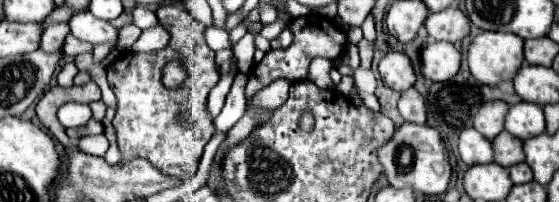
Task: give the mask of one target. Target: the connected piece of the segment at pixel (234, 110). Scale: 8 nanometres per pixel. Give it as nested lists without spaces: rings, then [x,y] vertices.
[[[237,74],[231,90],[227,94],[227,100],[225,100],[221,114],[213,120],[215,132],[229,132],[237,124],[237,120],[245,114],[245,94],[243,94],[245,84],[247,84],[247,76]]]

